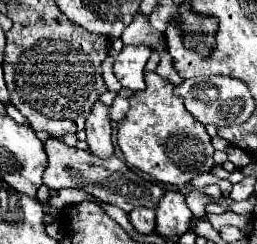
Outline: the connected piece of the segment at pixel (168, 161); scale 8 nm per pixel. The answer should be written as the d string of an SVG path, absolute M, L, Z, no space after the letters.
M145 71L145 83L147 87L143 91L129 97L131 107L119 123L117 133L119 149L131 167L149 173L153 179L175 187L189 187L191 179L209 173L215 165L211 137L205 131L205 125L187 113L183 97L175 95L175 85L155 71Z

